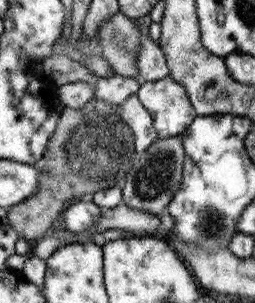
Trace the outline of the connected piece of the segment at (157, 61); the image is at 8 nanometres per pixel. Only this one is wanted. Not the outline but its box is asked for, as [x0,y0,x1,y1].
[131,19,169,82]

